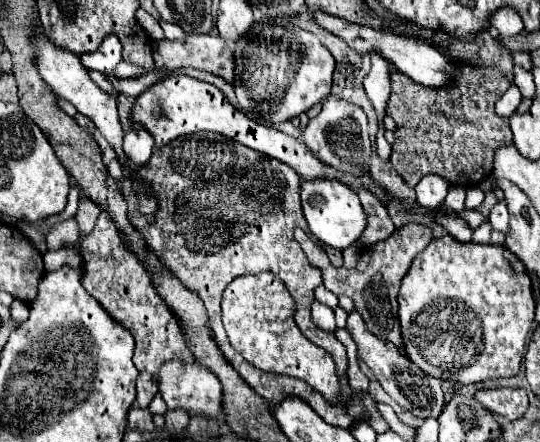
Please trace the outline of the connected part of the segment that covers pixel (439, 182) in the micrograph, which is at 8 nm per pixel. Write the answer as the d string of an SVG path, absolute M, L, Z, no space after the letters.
M428 174L424 176L418 184L416 184L416 196L418 196L418 204L426 210L436 210L442 206L446 192L448 192L448 182L446 178L438 176L438 174Z

